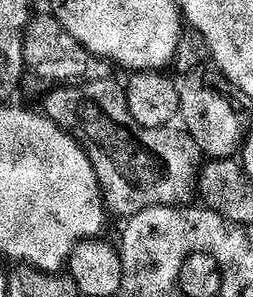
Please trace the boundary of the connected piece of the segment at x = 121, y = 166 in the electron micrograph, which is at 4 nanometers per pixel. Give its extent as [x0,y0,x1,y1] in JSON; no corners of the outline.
[41,78,201,218]

